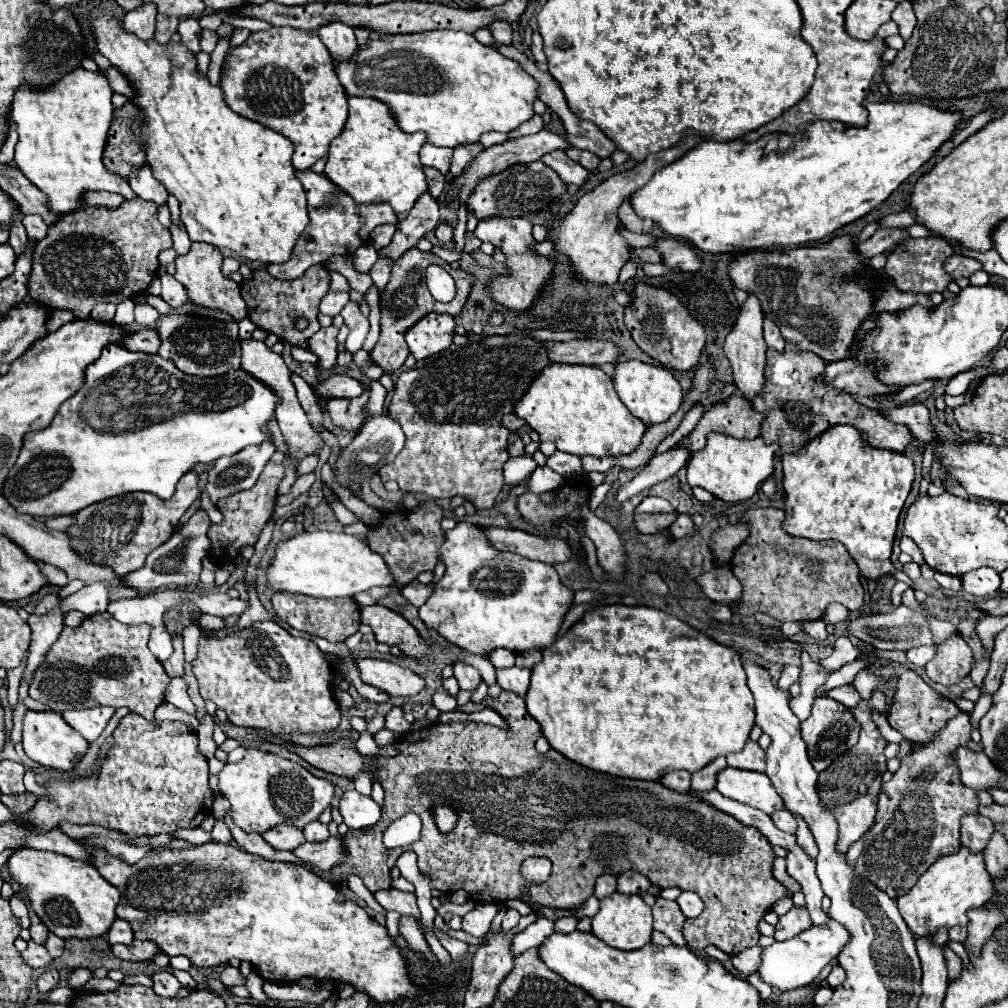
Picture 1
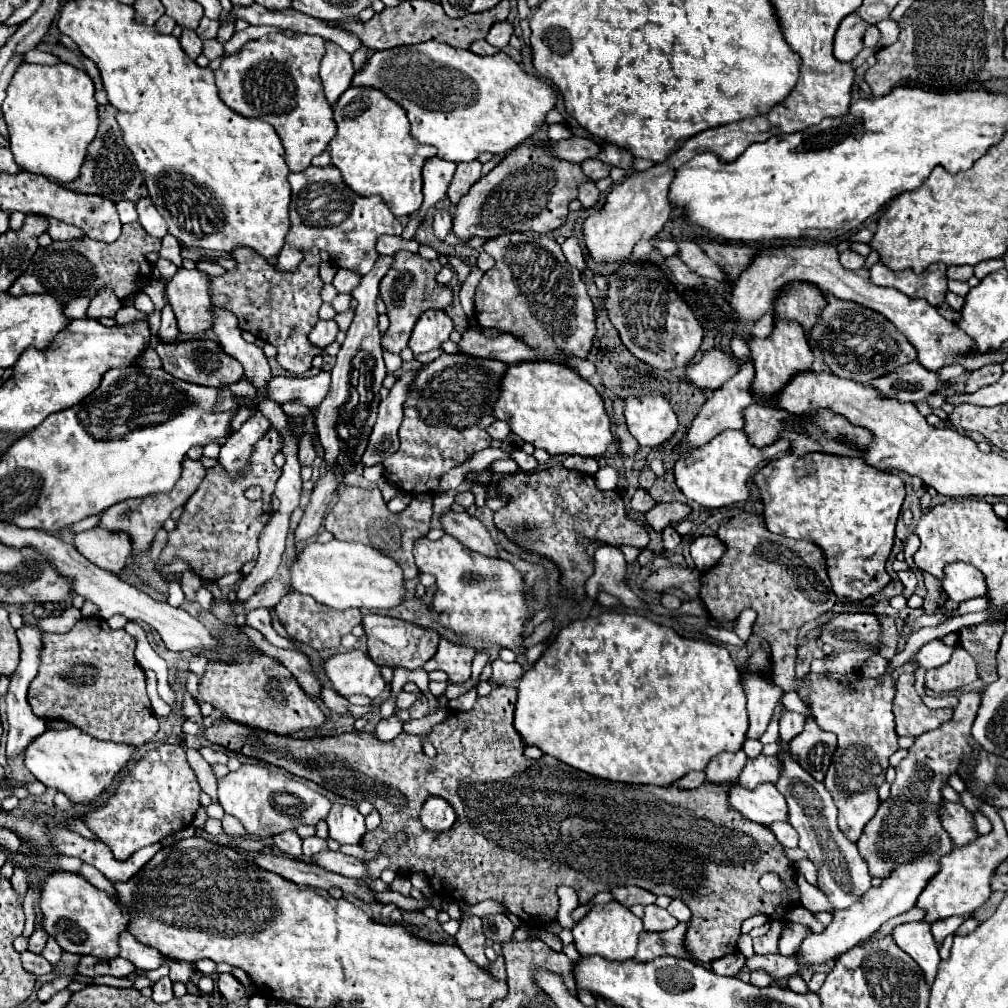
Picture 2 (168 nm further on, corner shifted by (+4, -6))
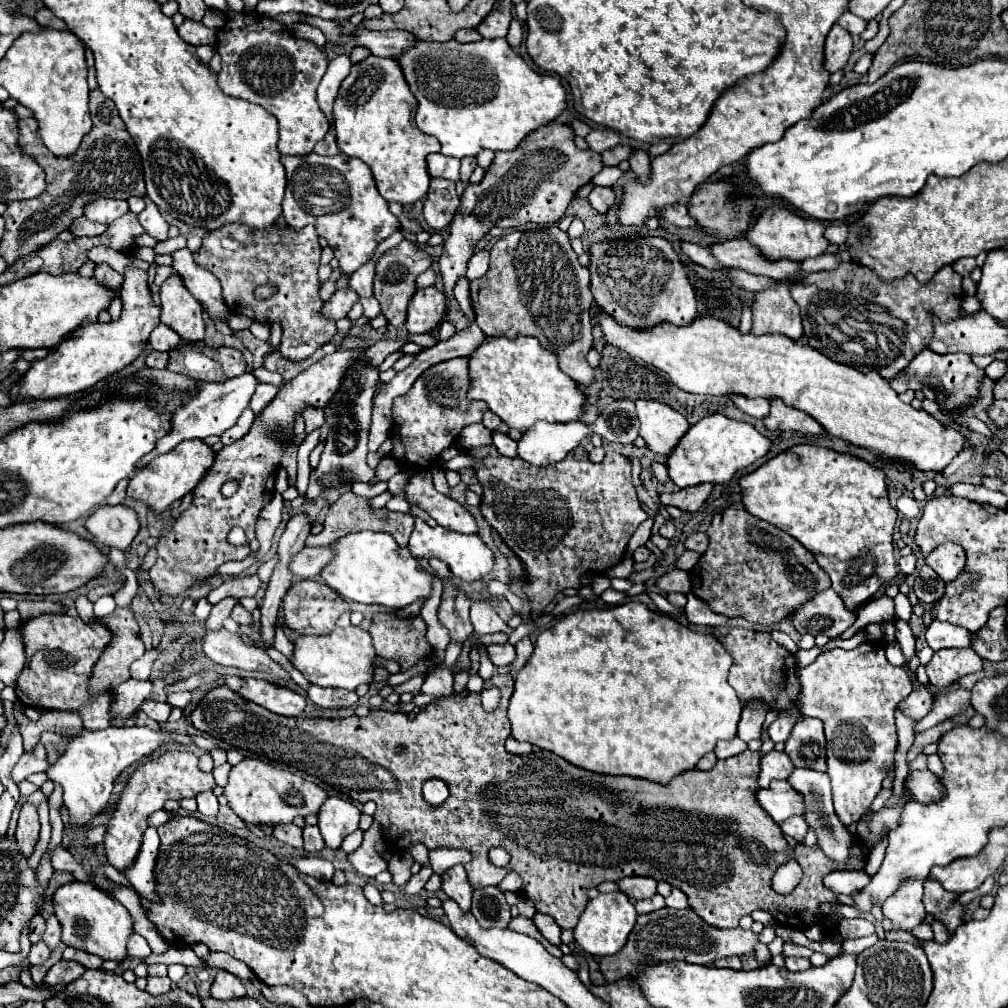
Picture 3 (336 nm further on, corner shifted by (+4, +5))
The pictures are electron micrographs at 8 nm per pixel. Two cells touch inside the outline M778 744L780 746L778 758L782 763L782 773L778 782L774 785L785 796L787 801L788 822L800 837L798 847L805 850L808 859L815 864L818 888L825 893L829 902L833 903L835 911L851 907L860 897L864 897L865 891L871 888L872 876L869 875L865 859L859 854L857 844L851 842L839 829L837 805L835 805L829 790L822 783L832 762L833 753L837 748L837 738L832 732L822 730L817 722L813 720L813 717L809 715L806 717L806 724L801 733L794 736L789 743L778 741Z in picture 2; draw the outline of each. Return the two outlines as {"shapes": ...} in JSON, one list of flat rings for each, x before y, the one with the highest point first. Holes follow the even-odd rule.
{"shapes":[[[809,715,806,717,803,731,794,736,788,744,792,760,799,763,814,780,822,782,837,748,835,734,822,730]],[[778,741,778,744,782,773,774,785,787,801,788,822,800,837,798,847,805,850,808,859,815,864,818,888,825,893,829,902,833,903,835,911,851,907,860,897,864,897,864,892,872,886,868,865,859,854,857,844,851,842,839,829,838,808,829,790,792,760,788,743]]]}

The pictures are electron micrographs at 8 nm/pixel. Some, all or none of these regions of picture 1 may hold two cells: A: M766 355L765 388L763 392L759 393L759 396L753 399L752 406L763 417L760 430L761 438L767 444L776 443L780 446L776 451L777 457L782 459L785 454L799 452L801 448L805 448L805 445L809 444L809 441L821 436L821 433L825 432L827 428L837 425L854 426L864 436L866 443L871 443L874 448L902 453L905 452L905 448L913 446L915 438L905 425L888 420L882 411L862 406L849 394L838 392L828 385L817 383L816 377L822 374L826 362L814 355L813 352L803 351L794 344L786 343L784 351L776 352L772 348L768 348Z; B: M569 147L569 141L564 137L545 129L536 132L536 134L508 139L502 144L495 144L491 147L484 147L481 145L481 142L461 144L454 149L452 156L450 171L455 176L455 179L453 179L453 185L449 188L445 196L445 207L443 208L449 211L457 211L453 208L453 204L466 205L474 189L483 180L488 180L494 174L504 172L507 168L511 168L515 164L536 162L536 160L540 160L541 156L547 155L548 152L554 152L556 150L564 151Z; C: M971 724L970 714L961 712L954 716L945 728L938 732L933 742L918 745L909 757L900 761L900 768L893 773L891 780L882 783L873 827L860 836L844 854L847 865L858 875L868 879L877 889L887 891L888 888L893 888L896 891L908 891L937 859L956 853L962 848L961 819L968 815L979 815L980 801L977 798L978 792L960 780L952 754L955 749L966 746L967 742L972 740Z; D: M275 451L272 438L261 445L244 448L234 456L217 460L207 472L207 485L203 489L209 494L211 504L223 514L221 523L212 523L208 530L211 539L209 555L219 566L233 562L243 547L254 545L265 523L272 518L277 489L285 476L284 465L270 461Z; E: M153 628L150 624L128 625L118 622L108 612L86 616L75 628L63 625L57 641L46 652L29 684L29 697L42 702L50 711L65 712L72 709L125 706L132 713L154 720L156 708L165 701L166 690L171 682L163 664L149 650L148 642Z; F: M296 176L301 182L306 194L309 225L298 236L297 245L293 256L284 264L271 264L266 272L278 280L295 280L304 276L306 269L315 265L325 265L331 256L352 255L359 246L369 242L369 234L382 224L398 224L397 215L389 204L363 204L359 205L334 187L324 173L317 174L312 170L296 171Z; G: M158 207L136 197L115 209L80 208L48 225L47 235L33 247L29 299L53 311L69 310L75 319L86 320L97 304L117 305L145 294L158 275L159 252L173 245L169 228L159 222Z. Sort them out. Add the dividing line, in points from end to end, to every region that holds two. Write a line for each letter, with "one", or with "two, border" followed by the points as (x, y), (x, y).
A: one
B: two, border (484, 147), (463, 171), (455, 177)
C: one
D: two, border (269, 460), (255, 483), (249, 489), (237, 491), (223, 498), (217, 505)
E: one
F: one
G: one

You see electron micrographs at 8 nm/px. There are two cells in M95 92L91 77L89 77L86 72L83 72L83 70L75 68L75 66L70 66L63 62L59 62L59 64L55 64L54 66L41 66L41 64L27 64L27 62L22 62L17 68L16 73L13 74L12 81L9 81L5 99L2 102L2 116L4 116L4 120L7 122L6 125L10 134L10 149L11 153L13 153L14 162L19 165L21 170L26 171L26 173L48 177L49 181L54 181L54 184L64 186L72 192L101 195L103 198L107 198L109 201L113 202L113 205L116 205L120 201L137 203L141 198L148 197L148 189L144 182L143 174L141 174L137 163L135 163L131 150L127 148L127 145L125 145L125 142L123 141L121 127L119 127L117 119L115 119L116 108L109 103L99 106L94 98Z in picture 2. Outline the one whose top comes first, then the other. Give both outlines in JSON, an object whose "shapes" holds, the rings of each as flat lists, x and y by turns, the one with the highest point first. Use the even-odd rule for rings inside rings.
{"shapes":[[[22,62,9,81,5,99,2,102,2,116,9,130,10,149,14,162,26,173,42,177,53,177,62,184,76,181,87,155,87,149,97,134,99,126,99,105,95,101,95,87,91,77,75,66,59,62,54,66]],[[112,104,99,106,97,134,88,146,87,155,85,155,80,168,80,177,68,184,62,184,60,181,54,180,53,177,48,177,49,181,54,181,54,184,64,186,72,192,101,195,113,202,113,205,120,201,137,203,141,198,148,197,148,189,143,174,135,163,131,150,123,141,121,127,119,127,115,115,116,108]]]}

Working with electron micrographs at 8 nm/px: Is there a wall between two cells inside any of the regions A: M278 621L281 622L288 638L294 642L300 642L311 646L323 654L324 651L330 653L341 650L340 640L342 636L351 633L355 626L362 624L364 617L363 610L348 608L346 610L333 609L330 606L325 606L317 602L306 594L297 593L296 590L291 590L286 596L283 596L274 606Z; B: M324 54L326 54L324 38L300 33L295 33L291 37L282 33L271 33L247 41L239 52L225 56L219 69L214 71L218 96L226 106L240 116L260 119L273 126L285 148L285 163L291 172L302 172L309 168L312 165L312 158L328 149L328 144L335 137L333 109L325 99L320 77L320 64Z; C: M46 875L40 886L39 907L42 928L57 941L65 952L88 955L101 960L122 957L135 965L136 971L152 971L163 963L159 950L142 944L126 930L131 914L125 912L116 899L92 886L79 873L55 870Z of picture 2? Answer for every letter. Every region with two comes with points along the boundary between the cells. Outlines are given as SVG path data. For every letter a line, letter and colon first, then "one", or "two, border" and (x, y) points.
A: one
B: one
C: two, border (125, 930), (118, 936), (120, 956)

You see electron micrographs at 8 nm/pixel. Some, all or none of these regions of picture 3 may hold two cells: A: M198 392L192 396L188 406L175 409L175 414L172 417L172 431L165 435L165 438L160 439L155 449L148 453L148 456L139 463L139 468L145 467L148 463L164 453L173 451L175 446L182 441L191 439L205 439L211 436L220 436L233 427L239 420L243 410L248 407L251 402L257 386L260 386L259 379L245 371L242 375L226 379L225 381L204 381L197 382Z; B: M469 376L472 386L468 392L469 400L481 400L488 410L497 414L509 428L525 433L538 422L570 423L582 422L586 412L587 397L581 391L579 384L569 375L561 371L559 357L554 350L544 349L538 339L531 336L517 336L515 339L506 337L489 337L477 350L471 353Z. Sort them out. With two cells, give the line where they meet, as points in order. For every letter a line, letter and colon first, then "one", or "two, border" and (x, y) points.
A: one
B: one

